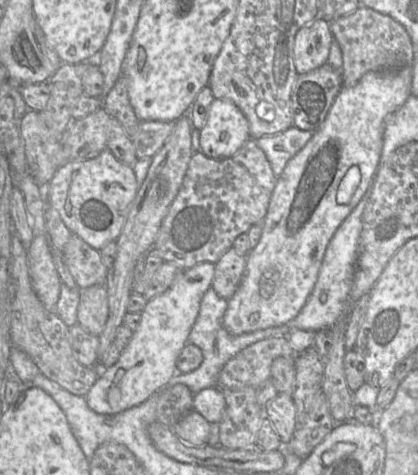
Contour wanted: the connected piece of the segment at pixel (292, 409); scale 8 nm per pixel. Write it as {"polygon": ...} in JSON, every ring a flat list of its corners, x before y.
{"polygon":[[278,393,267,404,265,417,271,421,282,445,287,445,296,429,296,407,292,395]]}

